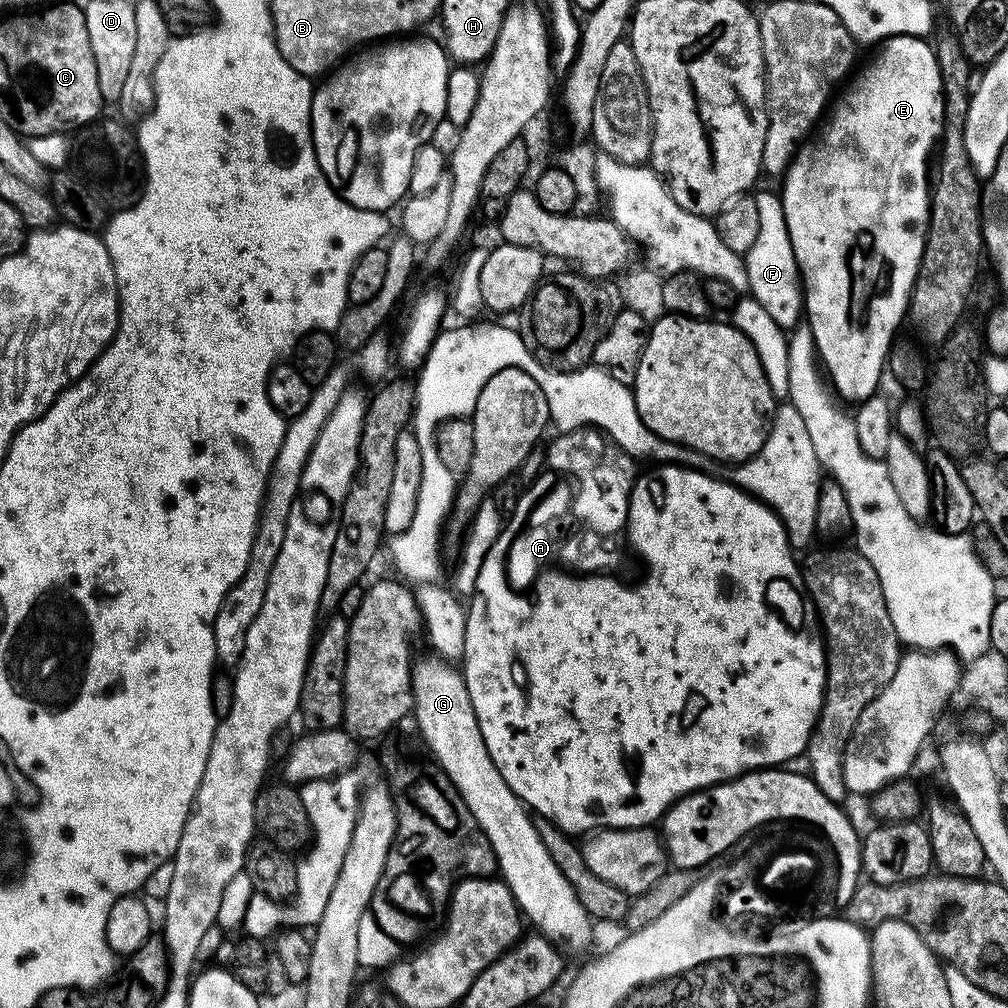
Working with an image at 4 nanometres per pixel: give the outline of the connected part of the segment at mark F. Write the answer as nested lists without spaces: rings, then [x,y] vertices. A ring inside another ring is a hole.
[[[764,190],[755,193],[758,207],[759,230],[757,241],[744,254],[747,266],[748,289],[751,297],[762,304],[772,319],[783,330],[790,330],[803,315],[803,287],[799,268],[794,258],[793,244],[786,230],[785,212],[779,195]]]

